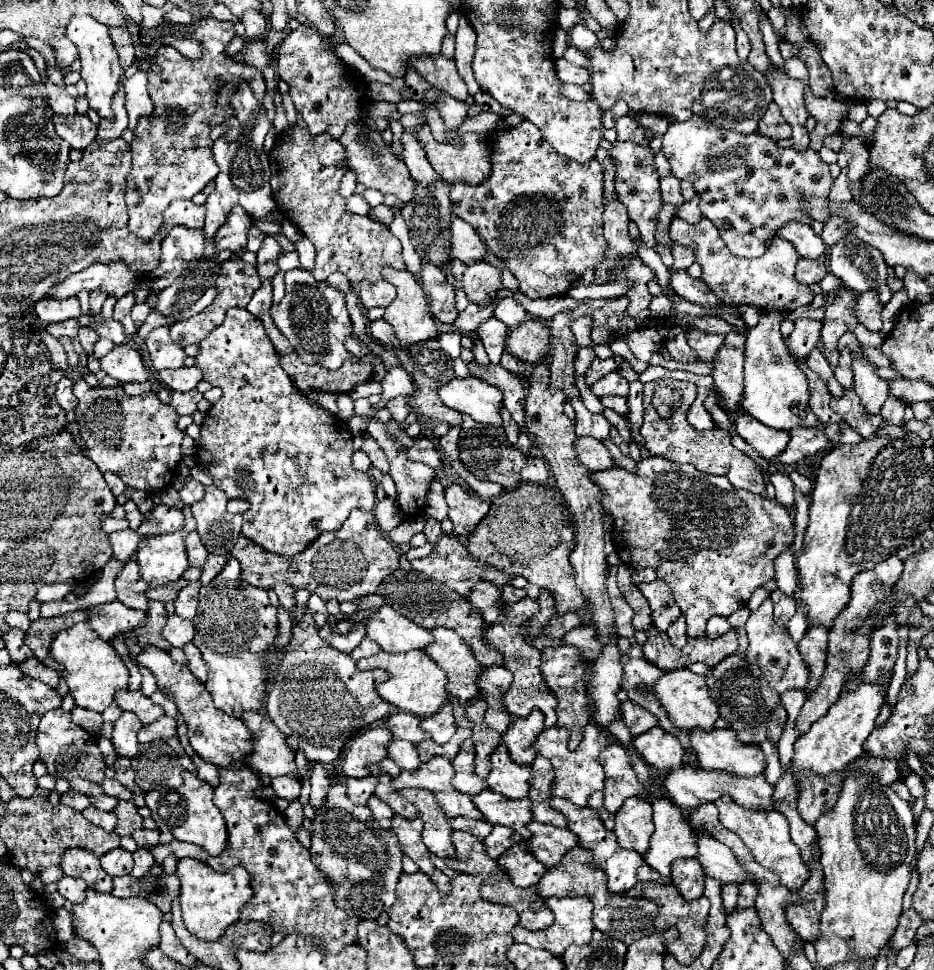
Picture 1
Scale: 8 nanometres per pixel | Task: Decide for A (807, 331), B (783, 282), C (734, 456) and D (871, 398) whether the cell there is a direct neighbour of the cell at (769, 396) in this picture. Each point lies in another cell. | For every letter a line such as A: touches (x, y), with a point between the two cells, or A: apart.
A: touches (787, 348)
B: touches (773, 310)
C: apart
D: apart

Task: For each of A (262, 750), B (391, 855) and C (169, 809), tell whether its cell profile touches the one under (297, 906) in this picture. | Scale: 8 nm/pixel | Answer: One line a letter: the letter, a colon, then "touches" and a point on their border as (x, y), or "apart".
A: touches (250, 768)
B: touches (333, 886)
C: touches (226, 827)

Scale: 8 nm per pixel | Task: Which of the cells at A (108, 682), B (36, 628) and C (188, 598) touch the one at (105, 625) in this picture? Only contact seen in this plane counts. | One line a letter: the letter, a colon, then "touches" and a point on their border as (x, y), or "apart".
A: touches (97, 633)
B: touches (90, 614)
C: apart

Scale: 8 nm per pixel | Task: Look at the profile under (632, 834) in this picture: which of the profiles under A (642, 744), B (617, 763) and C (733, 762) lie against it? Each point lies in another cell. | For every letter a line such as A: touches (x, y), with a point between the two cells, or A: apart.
A: apart
B: touches (630, 798)
C: apart

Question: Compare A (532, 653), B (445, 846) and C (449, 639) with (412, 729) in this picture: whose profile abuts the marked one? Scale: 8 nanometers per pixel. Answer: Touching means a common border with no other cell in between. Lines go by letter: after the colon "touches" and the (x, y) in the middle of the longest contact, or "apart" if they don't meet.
A: apart
B: apart
C: apart

